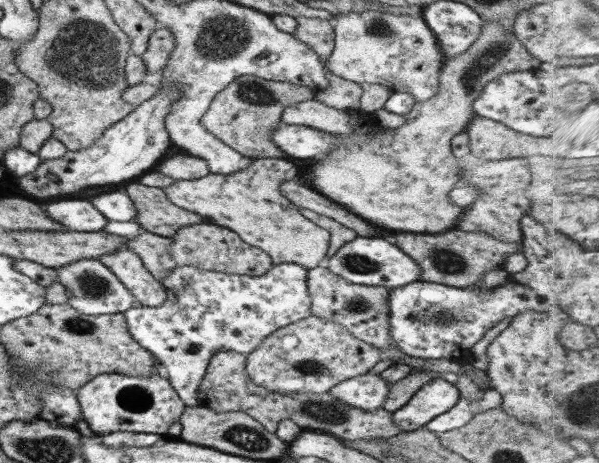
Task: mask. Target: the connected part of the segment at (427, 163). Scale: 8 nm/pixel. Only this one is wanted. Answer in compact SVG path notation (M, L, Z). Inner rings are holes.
M484 22L466 51L443 63L438 74L438 92L426 101L414 102L399 127L380 132L379 125L372 130L366 123L366 131L360 133L356 129L356 113L328 107L313 97L286 106L282 110L281 124L318 129L340 139L328 154L308 160L310 183L322 197L342 205L356 217L364 217L366 223L380 229L438 234L451 230L460 215L460 209L448 203L448 191L461 173L460 161L450 151L450 139L461 133L474 116L472 100L480 96L484 84L492 78L506 72L533 71L541 67L543 64L526 51L513 31ZM367 132L376 133L372 140L362 140Z

